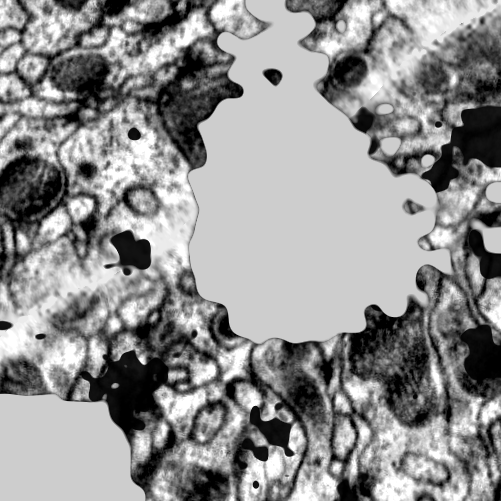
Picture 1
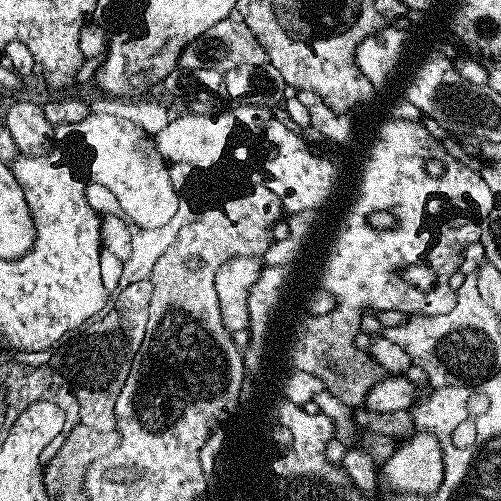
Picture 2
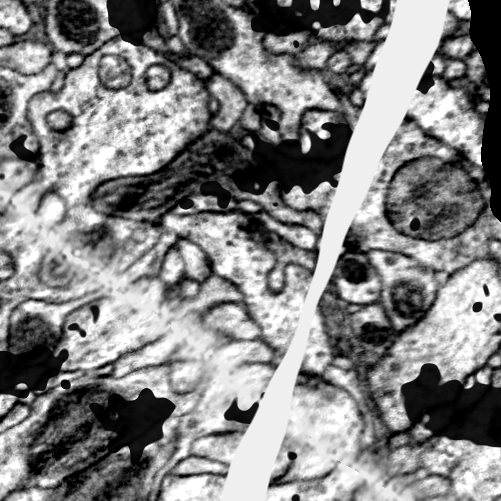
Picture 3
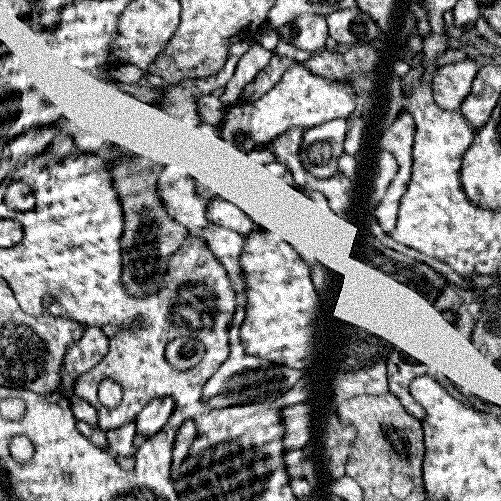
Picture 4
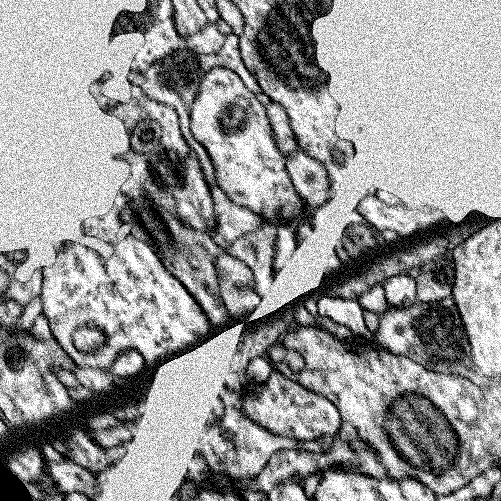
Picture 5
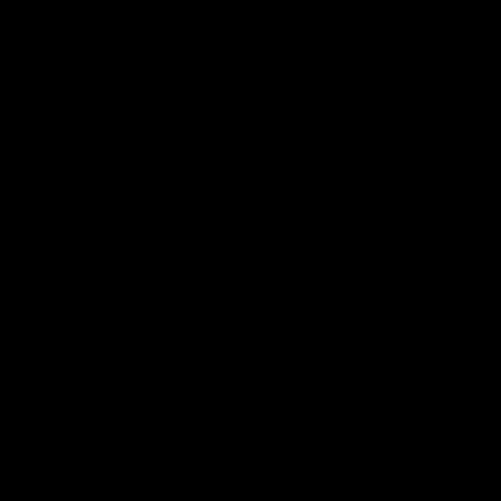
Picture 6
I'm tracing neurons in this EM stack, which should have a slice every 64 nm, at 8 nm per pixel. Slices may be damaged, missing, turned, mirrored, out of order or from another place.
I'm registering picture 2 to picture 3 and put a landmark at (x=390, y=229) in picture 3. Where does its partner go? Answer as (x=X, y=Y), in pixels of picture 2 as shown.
(x=294, y=42)

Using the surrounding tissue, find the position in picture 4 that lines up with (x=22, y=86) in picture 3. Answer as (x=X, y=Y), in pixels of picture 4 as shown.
(x=11, y=317)

